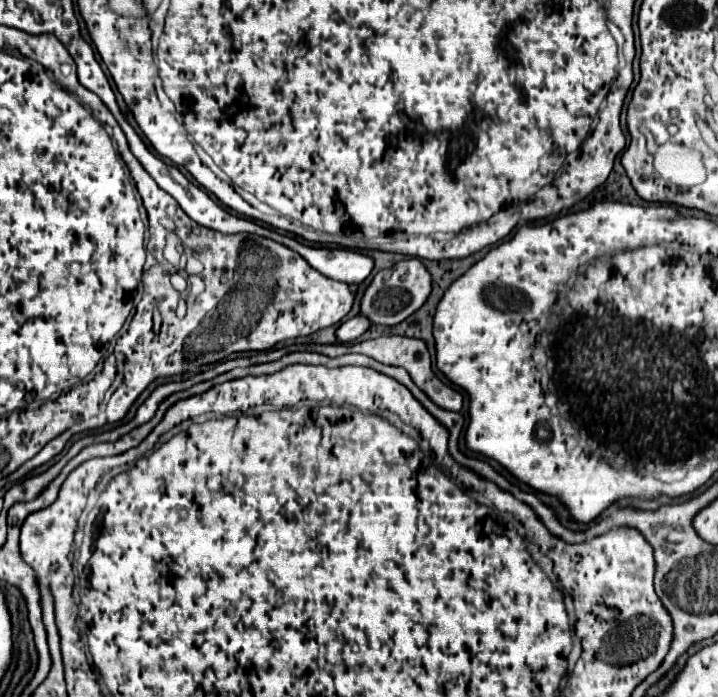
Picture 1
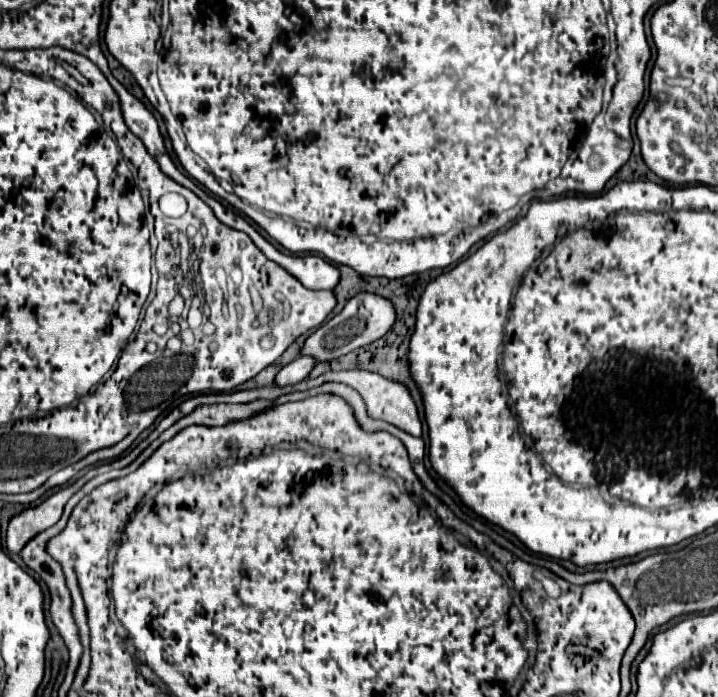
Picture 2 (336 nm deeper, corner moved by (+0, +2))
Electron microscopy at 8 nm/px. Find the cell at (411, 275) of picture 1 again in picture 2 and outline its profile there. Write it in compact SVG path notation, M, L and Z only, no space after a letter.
M356 294L344 306L344 310L340 314L336 314L328 322L324 322L316 332L312 332L308 336L308 340L304 342L304 346L300 350L300 356L312 356L316 360L316 364L336 360L356 348L362 348L362 346L372 344L374 340L382 338L388 332L388 328L394 324L394 320L396 320L396 314L392 312L392 304L388 304L388 300L384 300L382 296L376 296L376 294Z

